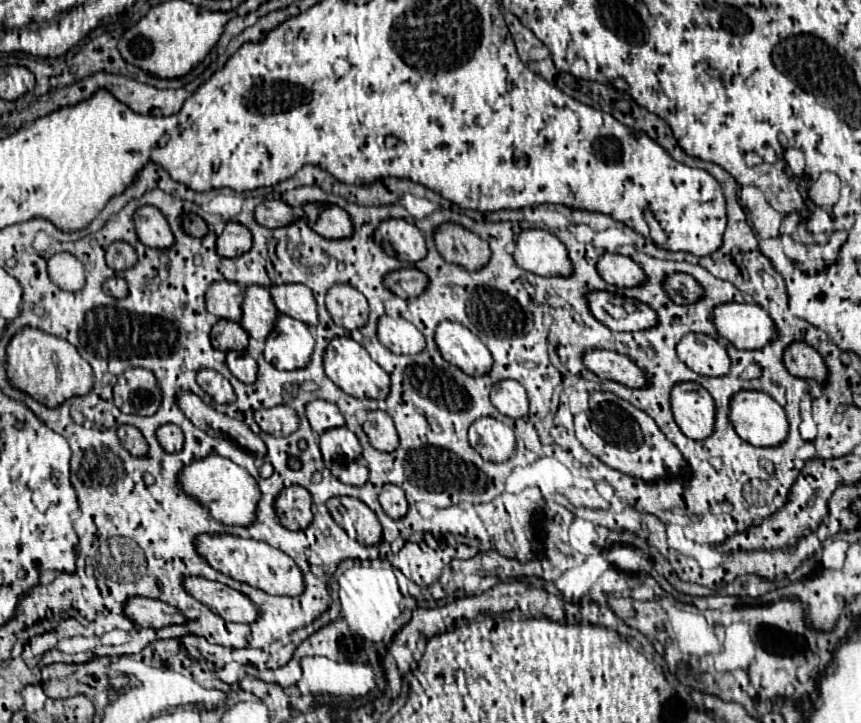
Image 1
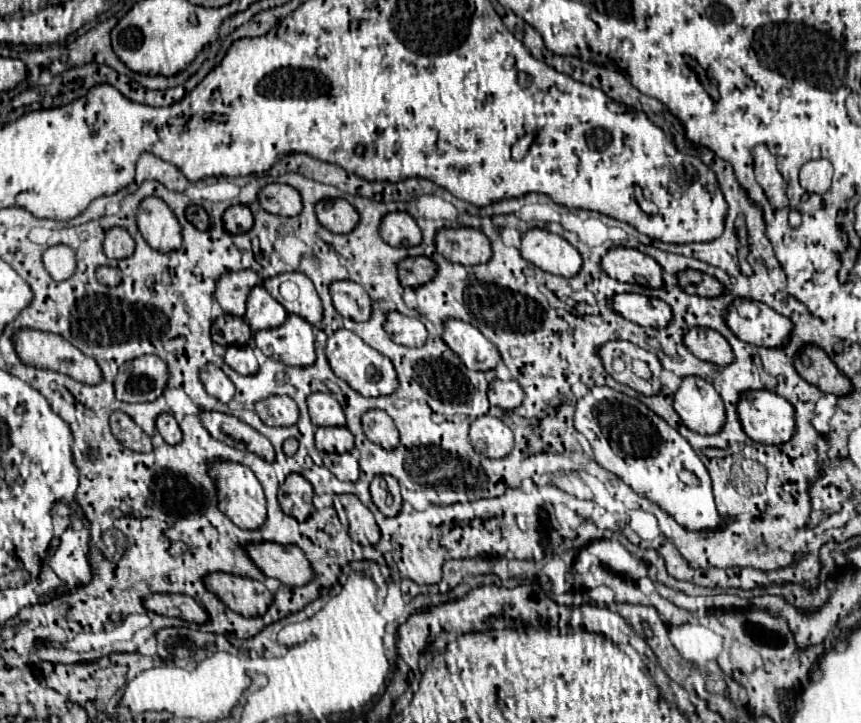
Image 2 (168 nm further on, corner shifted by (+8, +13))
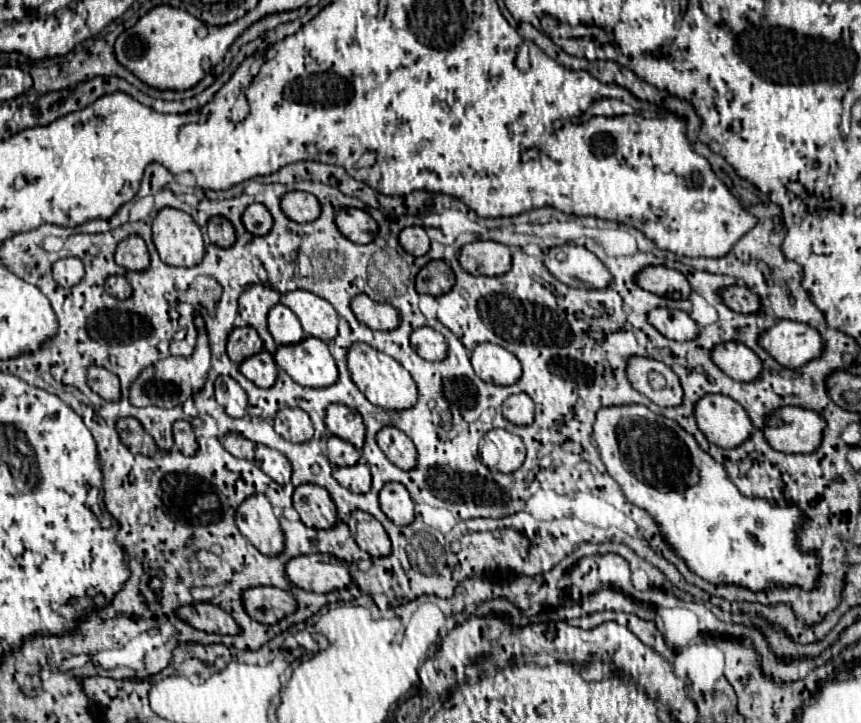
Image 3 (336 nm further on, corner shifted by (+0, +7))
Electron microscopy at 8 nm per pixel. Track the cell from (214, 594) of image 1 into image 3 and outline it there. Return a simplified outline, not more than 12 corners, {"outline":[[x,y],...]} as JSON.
{"outline":[[277,587],[243,595],[247,613],[275,625],[297,611],[297,599]]}

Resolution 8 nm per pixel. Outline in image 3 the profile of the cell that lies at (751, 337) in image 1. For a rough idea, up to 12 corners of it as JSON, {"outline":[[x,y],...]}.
{"outline":[[787,319],[759,343],[787,369],[823,353],[817,329]]}

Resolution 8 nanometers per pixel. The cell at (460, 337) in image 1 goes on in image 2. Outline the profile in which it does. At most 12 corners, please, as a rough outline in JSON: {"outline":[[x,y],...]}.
{"outline":[[445,319],[441,337],[467,369],[487,371],[501,361],[477,327]]}

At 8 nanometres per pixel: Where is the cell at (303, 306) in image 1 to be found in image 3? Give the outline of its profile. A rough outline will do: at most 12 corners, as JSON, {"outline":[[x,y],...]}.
{"outline":[[311,291],[281,295],[307,335],[331,341],[337,311]]}

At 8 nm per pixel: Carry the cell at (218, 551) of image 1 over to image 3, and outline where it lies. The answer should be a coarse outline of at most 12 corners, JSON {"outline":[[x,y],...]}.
{"outline":[[301,555],[287,579],[313,593],[351,585],[349,565],[333,555]]}

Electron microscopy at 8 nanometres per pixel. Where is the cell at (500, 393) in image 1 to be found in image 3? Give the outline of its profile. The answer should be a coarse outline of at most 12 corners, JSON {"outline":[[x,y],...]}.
{"outline":[[525,393],[503,403],[503,417],[513,425],[533,423],[533,401]]}

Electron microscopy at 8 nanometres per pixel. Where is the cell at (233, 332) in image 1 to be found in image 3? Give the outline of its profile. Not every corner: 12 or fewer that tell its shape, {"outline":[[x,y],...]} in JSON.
{"outline":[[237,327],[227,339],[233,363],[263,351],[253,327]]}

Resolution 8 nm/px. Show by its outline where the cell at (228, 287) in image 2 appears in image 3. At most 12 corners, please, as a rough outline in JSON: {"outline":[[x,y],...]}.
{"outline":[[249,287],[239,299],[239,315],[263,339],[269,353],[277,343],[267,329],[267,313],[279,293]]}

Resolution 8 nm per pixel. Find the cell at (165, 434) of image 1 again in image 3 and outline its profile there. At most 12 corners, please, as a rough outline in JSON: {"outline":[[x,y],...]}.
{"outline":[[189,421],[173,423],[175,445],[183,455],[199,449]]}

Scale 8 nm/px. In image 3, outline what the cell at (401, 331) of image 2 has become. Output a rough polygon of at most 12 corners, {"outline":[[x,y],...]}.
{"outline":[[431,327],[413,331],[411,345],[427,361],[447,357],[445,337]]}

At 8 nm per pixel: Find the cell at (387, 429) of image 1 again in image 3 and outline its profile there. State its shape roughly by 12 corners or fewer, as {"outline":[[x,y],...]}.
{"outline":[[383,427],[377,443],[393,465],[415,469],[417,449],[403,431]]}

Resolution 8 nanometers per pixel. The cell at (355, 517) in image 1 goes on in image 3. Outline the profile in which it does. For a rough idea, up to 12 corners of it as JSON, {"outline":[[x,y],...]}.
{"outline":[[355,511],[349,521],[357,545],[371,557],[391,553],[383,525]]}

